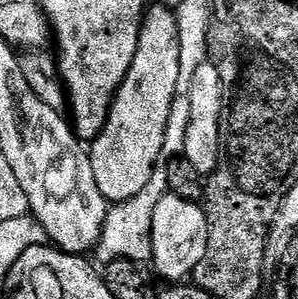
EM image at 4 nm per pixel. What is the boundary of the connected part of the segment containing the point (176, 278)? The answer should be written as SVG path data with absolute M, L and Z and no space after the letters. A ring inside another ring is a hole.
M171 192L165 194L161 202L155 203L156 215L152 230L154 270L156 266L157 272L165 278L165 283L183 283L188 278L187 274L194 273L196 269L199 271L209 261L208 218L204 215L203 205L197 201L180 198Z

